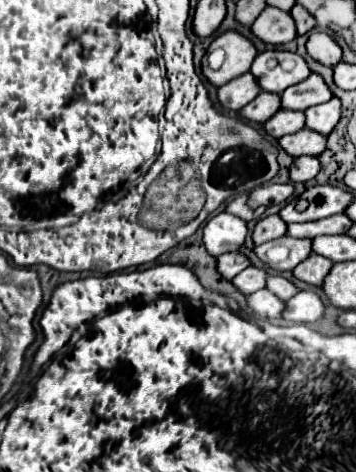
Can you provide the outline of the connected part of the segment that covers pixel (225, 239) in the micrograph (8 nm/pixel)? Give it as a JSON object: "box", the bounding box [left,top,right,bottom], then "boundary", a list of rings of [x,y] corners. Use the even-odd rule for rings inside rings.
{"box":[203,211,247,257],"boundary":[[[223,211],[207,221],[203,229],[203,243],[213,257],[219,257],[223,253],[239,251],[239,247],[245,243],[245,235],[247,223]]]}

